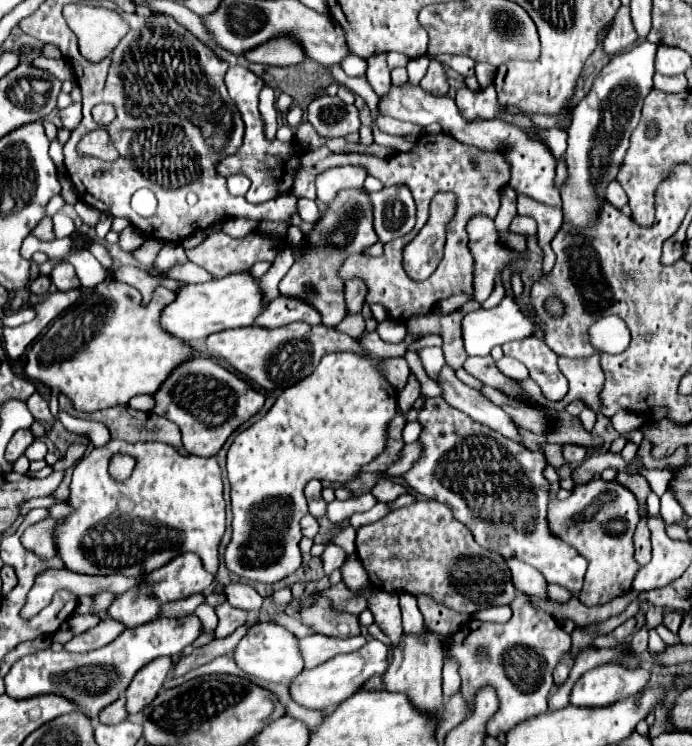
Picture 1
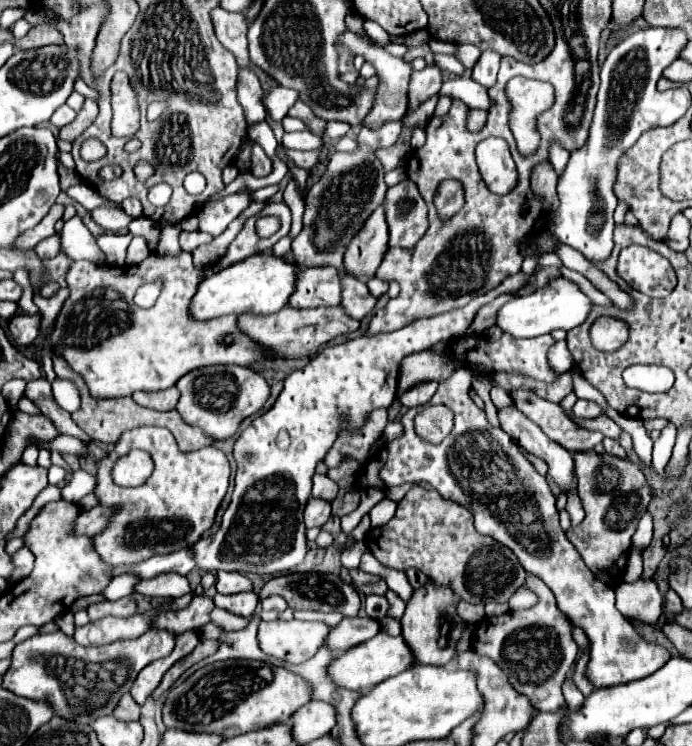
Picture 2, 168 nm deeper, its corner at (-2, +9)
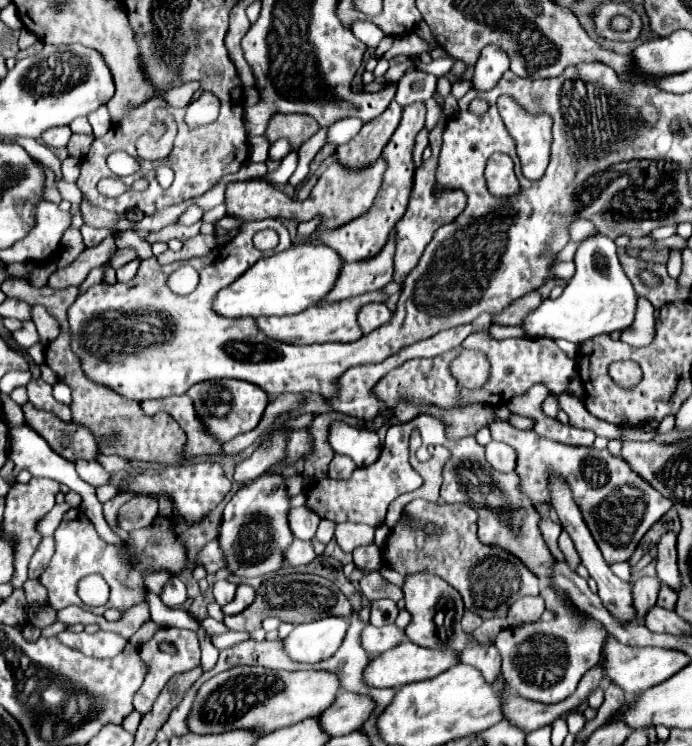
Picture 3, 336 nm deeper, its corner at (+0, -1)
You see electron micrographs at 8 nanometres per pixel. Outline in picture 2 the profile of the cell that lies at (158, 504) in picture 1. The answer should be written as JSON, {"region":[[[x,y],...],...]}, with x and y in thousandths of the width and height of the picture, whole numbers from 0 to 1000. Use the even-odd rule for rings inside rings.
{"region":[[[205,571],[199,576],[182,576],[182,582],[176,582],[176,590],[171,590],[165,595],[165,603],[139,622],[139,654],[136,654],[136,662],[139,662],[142,673],[145,673],[145,678],[162,681],[162,692],[159,692],[159,700],[153,702],[153,708],[133,718],[136,737],[142,740],[147,753],[153,753],[159,759],[179,759],[179,756],[194,756],[194,753],[214,751],[214,748],[220,748],[225,743],[246,743],[246,740],[277,732],[280,727],[286,727],[292,721],[292,716],[298,710],[306,708],[312,686],[318,681],[318,673],[321,673],[321,668],[324,668],[324,662],[329,657],[329,641],[332,641],[329,614],[312,598],[298,598],[298,601],[283,603],[283,606],[263,606],[263,603],[257,603],[257,595],[251,592],[251,584],[240,574]],[[194,601],[211,603],[220,611],[223,633],[199,654],[168,651],[162,646],[162,638],[159,638],[162,625],[173,611],[185,609]]]}

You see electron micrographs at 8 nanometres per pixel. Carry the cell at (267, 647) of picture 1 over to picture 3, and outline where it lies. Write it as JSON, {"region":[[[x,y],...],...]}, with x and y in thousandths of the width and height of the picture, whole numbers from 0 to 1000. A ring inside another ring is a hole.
{"region":[[[494,826],[431,836],[410,858],[410,871],[422,885],[431,887],[454,890],[471,885],[491,869],[503,839],[503,831]]]}

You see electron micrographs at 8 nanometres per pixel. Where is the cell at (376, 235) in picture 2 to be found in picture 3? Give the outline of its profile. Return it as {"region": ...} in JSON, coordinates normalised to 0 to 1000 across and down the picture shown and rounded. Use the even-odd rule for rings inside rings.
{"region":[[[598,137],[598,139],[584,145],[581,164],[572,172],[569,182],[564,185],[564,193],[552,204],[561,225],[555,231],[555,241],[552,241],[549,257],[546,257],[538,279],[532,284],[526,284],[523,290],[517,290],[514,295],[506,295],[503,300],[494,300],[491,306],[451,311],[448,316],[442,316],[442,324],[462,322],[465,327],[486,332],[497,351],[529,349],[532,343],[543,343],[552,335],[552,330],[561,322],[561,311],[569,306],[572,295],[578,295],[578,290],[587,284],[587,276],[590,276],[590,268],[592,268],[595,236],[598,236],[598,228],[601,228],[595,204],[598,204],[598,193],[601,193],[601,180],[613,172],[613,155],[616,155],[616,145],[613,145],[610,137]]]}

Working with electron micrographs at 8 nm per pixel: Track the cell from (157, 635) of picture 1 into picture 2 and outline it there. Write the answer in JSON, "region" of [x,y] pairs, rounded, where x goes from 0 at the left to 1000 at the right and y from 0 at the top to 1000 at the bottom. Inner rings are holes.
{"region":[[[220,842],[202,855],[171,858],[150,866],[118,869],[92,847],[49,850],[20,866],[17,890],[6,903],[3,920],[23,933],[46,938],[69,938],[84,960],[133,971],[142,960],[162,957],[171,938],[188,925],[197,903],[217,887],[243,879],[254,850],[246,845]]]}

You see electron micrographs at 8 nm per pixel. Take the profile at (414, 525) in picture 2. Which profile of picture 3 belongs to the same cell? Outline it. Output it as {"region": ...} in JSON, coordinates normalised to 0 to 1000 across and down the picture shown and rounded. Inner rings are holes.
{"region":[[[595,670],[587,678],[587,686],[595,694],[610,700],[627,700],[636,708],[636,716],[616,718],[601,708],[590,705],[587,700],[575,700],[566,710],[558,737],[552,740],[555,753],[578,767],[624,767],[653,783],[671,802],[673,818],[688,820],[697,828],[717,828],[731,826],[734,815],[751,804],[754,799],[775,799],[780,796],[780,775],[740,743],[697,729],[688,721],[688,697],[691,686],[679,676],[630,676],[616,670]]]}

